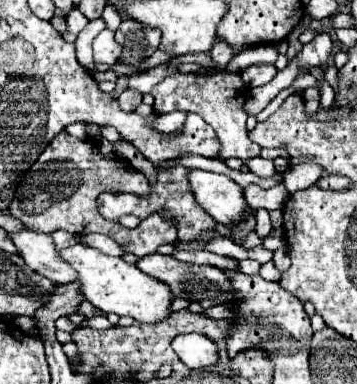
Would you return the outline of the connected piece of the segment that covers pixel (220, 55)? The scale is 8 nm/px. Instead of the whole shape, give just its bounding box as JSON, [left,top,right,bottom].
[211,40,239,64]

